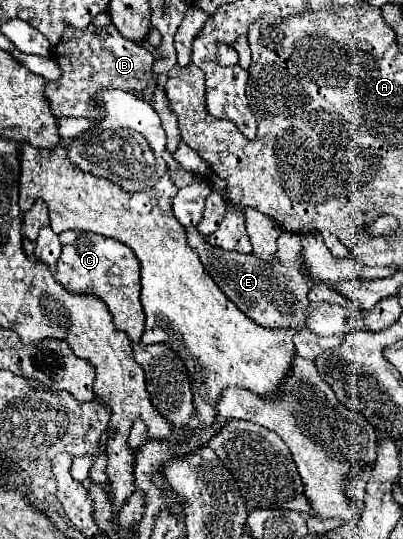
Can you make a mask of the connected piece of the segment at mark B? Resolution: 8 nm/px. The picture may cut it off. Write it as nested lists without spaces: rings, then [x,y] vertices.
[[[110,23],[107,26],[97,27],[93,24],[83,30],[67,28],[55,46],[57,64],[61,66],[63,74],[61,80],[55,80],[53,84],[47,84],[45,98],[49,100],[51,112],[55,116],[89,116],[89,108],[93,106],[91,96],[93,92],[99,92],[101,86],[109,88],[121,88],[121,90],[137,90],[145,92],[151,84],[153,72],[153,54],[145,50],[141,44],[135,44],[131,40],[125,40],[117,28]]]

